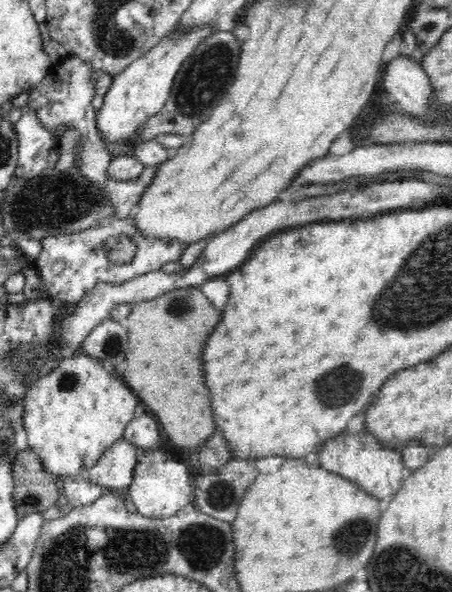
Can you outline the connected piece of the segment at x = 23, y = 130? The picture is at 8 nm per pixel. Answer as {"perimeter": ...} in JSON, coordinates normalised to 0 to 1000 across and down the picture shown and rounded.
{"perimeter":[[[53,184],[31,218],[40,225],[35,297],[71,301],[97,285],[124,282],[133,274],[133,238],[124,236],[119,221],[93,209],[80,184]]]}

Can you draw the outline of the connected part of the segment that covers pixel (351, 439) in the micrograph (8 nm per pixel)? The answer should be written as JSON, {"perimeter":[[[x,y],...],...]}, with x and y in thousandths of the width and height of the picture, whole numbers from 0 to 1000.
{"perimeter":[[[810,723],[783,733],[757,728],[721,742],[721,747],[704,758],[704,784],[721,794],[739,796],[761,807],[790,814],[814,833],[845,845],[872,838],[885,828],[900,797],[938,787],[960,764],[934,745],[918,743],[900,752],[887,764],[881,764],[878,757],[852,755],[850,748],[836,743],[834,735]]]}

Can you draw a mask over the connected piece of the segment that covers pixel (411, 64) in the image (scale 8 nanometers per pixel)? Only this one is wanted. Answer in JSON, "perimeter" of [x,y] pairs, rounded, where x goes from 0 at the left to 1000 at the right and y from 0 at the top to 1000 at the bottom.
{"perimeter":[[[881,93],[854,105],[845,128],[850,152],[867,159],[876,177],[909,194],[951,199],[954,145],[940,118],[918,98]]]}

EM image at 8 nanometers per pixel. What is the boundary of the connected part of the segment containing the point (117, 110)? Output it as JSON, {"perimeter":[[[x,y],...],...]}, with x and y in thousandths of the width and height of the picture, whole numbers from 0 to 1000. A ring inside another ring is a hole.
{"perimeter":[[[434,42],[416,51],[381,49],[352,66],[314,98],[290,105],[265,125],[252,127],[243,152],[230,162],[230,176],[215,189],[212,208],[235,242],[290,240],[303,216],[332,196],[345,193],[376,166],[376,155],[403,108],[438,78],[480,51],[473,42]]]}

